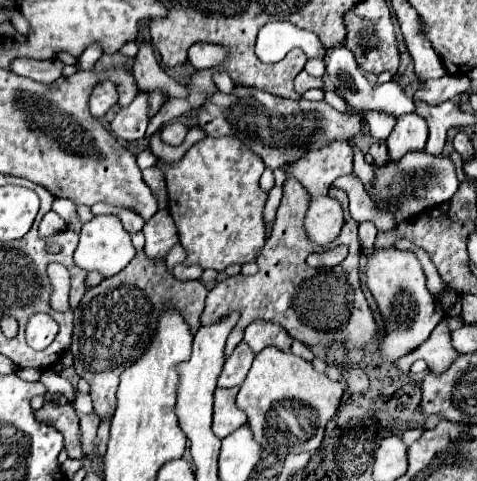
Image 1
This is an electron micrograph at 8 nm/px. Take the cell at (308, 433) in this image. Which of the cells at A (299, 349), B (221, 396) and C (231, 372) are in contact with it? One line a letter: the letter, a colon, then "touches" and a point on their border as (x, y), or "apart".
A: touches (299, 356)
B: touches (239, 406)
C: touches (248, 369)

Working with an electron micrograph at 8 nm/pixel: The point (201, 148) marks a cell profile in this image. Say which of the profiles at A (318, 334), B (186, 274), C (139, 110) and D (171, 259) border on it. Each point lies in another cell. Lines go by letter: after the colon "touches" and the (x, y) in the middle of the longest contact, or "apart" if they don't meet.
A: touches (260, 249)
B: touches (194, 264)
C: apart
D: touches (184, 249)

